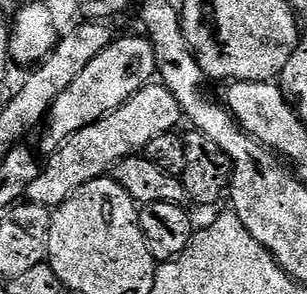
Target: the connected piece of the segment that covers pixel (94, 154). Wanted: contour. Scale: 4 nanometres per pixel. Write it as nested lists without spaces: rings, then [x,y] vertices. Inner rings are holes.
[[[151,83],[136,91],[116,111],[104,115],[96,123],[76,131],[59,149],[45,158],[40,175],[32,179],[26,197],[31,205],[57,207],[62,205],[84,183],[92,183],[97,177],[107,176],[120,159],[141,154],[156,139],[156,135],[175,132],[178,121],[183,120],[178,101],[161,83]]]

